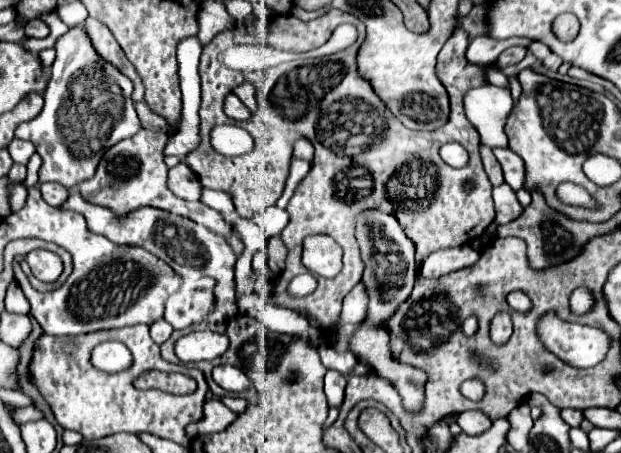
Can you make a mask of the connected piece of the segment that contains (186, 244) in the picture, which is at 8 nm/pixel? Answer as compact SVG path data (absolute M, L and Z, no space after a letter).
M72 192L68 196L68 200L60 206L60 210L72 210L72 212L82 214L86 218L88 230L92 230L94 234L104 234L106 238L110 238L116 244L148 248L160 260L168 262L168 266L172 266L178 274L190 274L192 270L198 270L204 276L216 278L216 288L214 288L216 310L212 310L212 314L210 314L212 322L224 322L238 314L236 280L234 280L236 254L232 252L232 248L228 246L224 236L210 232L206 226L192 222L190 218L182 218L182 216L176 216L176 214L170 214L166 210L152 208L152 206L142 206L120 218L110 208L84 200L80 192Z

